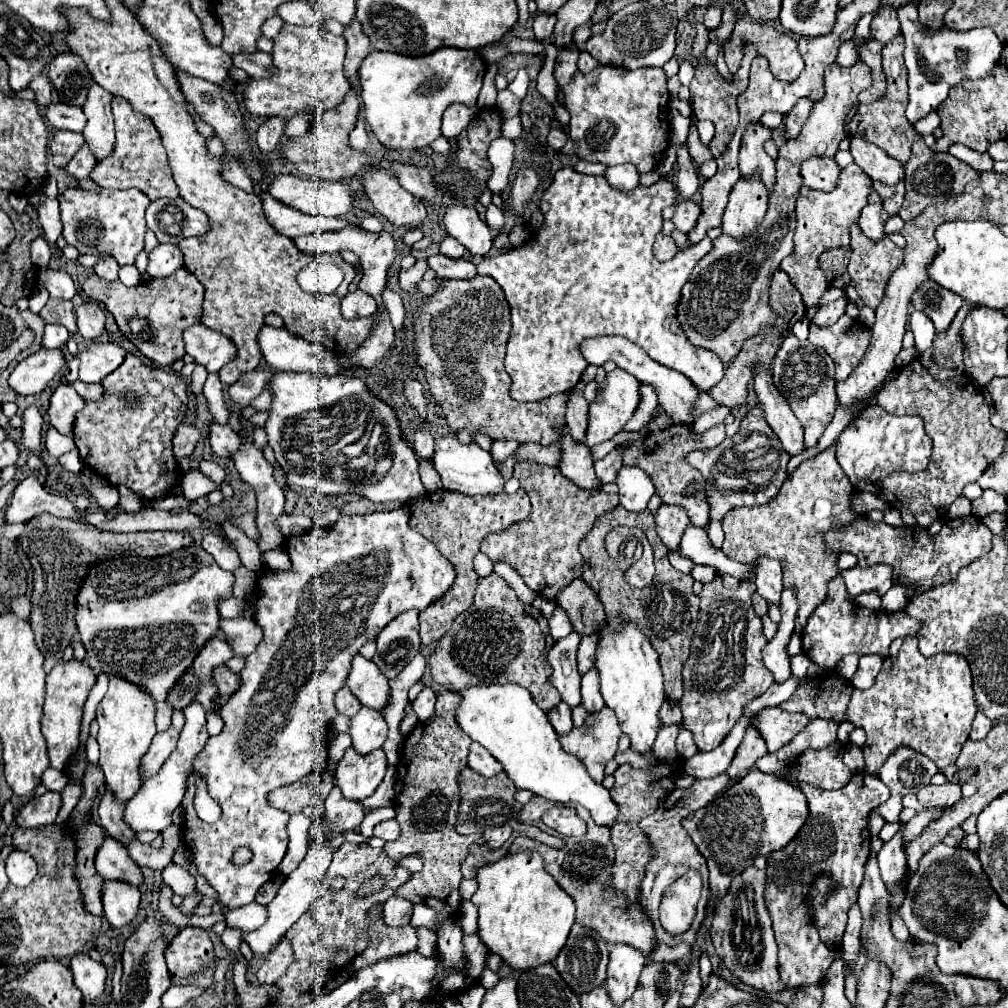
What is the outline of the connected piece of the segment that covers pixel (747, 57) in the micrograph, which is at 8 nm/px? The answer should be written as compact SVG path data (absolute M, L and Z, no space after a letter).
M744 43L744 57L742 57L742 63L740 63L740 69L732 75L732 81L726 81L718 71L716 67L702 59L698 61L696 69L694 69L694 79L690 83L690 105L692 105L692 111L696 117L700 119L710 119L716 127L716 135L714 139L710 141L708 149L714 157L720 157L726 149L726 145L730 143L736 127L738 127L738 107L736 107L736 97L748 87L748 71L750 71L750 63L752 59L756 57L756 49L750 47L750 43Z

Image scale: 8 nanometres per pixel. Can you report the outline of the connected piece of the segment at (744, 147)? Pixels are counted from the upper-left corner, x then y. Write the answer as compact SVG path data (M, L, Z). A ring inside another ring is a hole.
M758 123L748 125L742 133L742 145L740 145L740 155L738 155L740 173L744 177L758 173L762 177L764 185L768 187L768 191L772 191L774 175L776 175L776 163L764 151L764 143L770 137L772 137L772 131L768 127L758 125Z

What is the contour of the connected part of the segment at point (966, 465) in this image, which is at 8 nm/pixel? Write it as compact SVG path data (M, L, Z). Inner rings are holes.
M912 361L910 365L902 367L900 373L896 375L896 379L892 379L878 393L876 403L894 415L920 415L924 419L926 433L934 441L932 457L924 471L920 471L920 473L892 473L882 481L882 487L880 487L880 493L884 495L884 499L888 499L888 505L894 509L900 509L902 519L908 527L930 527L930 523L940 521L948 513L948 507L962 495L964 485L976 481L984 473L984 469L1000 455L1000 451L1004 447L1006 433L990 425L988 411L986 411L988 407L984 403L982 391L974 383L934 381L918 361Z

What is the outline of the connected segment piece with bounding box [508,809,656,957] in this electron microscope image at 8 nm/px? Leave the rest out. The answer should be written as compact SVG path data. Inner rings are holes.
M578 809L578 815L584 817L588 825L588 833L582 837L564 837L566 847L562 851L552 849L544 843L538 843L534 839L514 839L508 853L518 853L526 849L536 849L544 857L546 871L556 879L556 883L574 899L576 903L576 921L596 933L608 943L626 943L642 951L646 957L650 955L654 947L654 929L652 923L646 919L640 905L630 905L624 897L614 895L612 887L608 885L612 879L612 861L614 861L614 847L610 843L610 829L600 827L592 821L590 813L586 809Z

